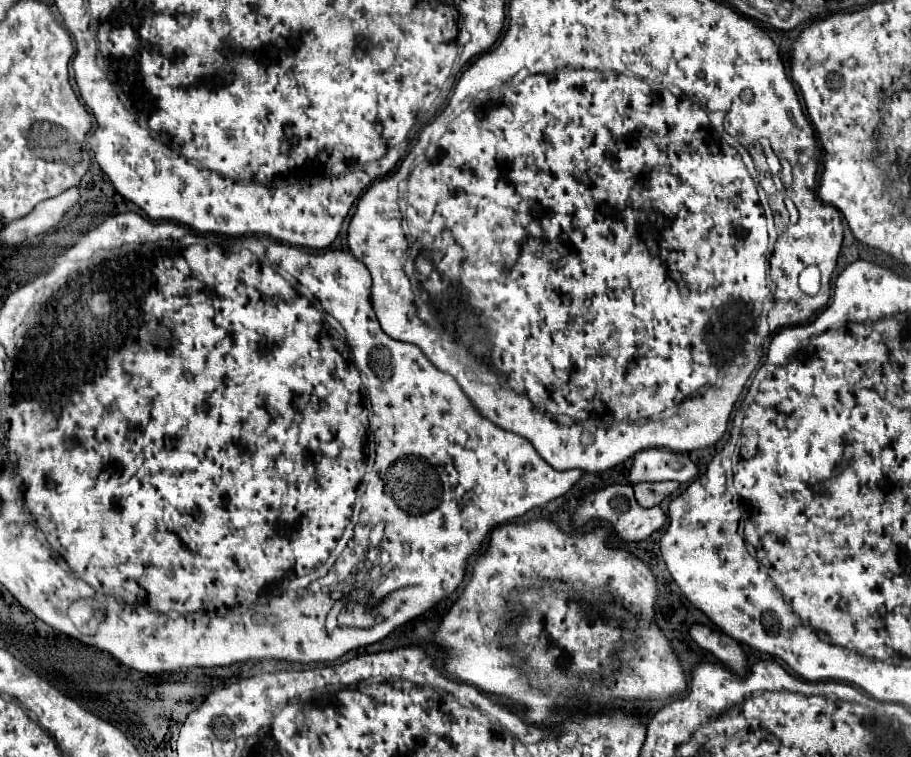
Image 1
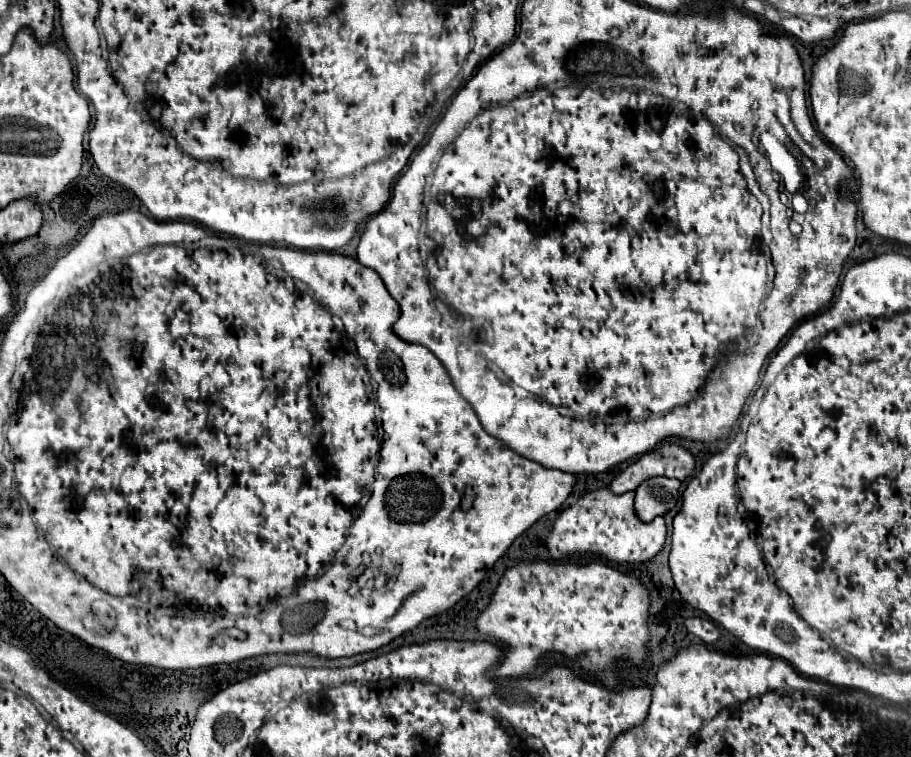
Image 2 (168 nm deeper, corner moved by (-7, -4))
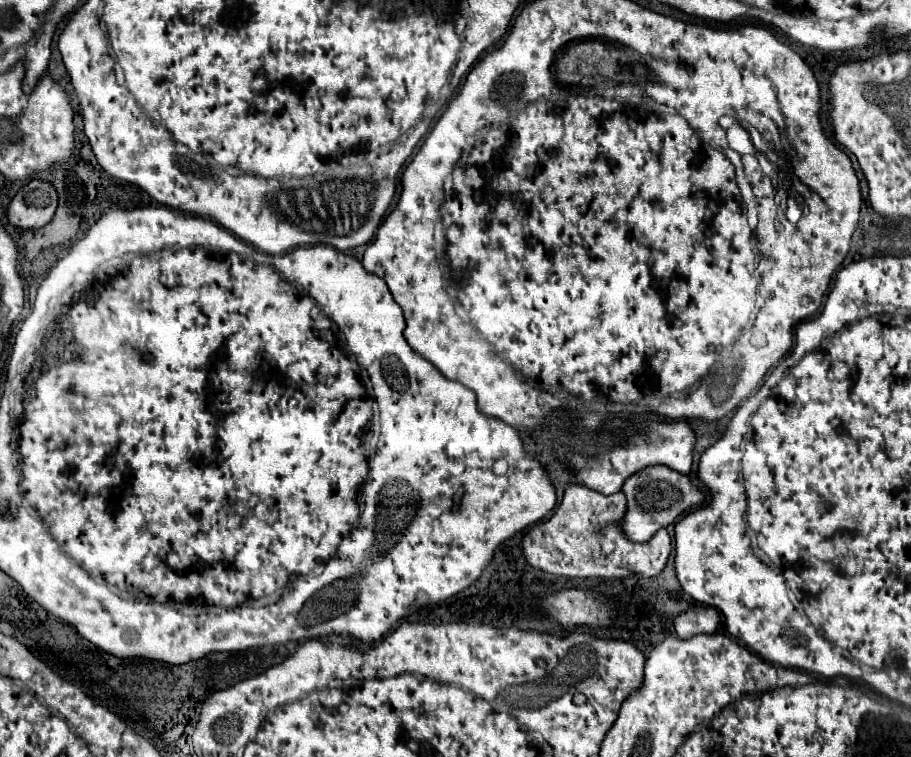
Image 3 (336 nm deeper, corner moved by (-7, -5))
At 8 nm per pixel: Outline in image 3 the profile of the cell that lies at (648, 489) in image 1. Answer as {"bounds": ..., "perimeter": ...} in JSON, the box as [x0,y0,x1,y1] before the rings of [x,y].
{"bounds":[622,466,704,542],"perimeter":[[[664,466],[644,468],[644,472],[630,476],[622,492],[626,494],[626,500],[628,500],[622,528],[628,534],[628,538],[632,538],[634,542],[648,542],[658,528],[672,524],[682,512],[704,502],[704,494],[700,494],[690,484],[688,476],[680,476],[678,472],[672,472],[670,468],[664,468]]]}

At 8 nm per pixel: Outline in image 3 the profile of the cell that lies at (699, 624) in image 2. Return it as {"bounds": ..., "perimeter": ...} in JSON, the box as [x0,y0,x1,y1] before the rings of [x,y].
{"bounds":[674,606,720,638],"perimeter":[[[694,606],[682,612],[674,620],[674,630],[678,638],[692,638],[698,634],[714,634],[720,622],[720,614],[710,606]]]}

